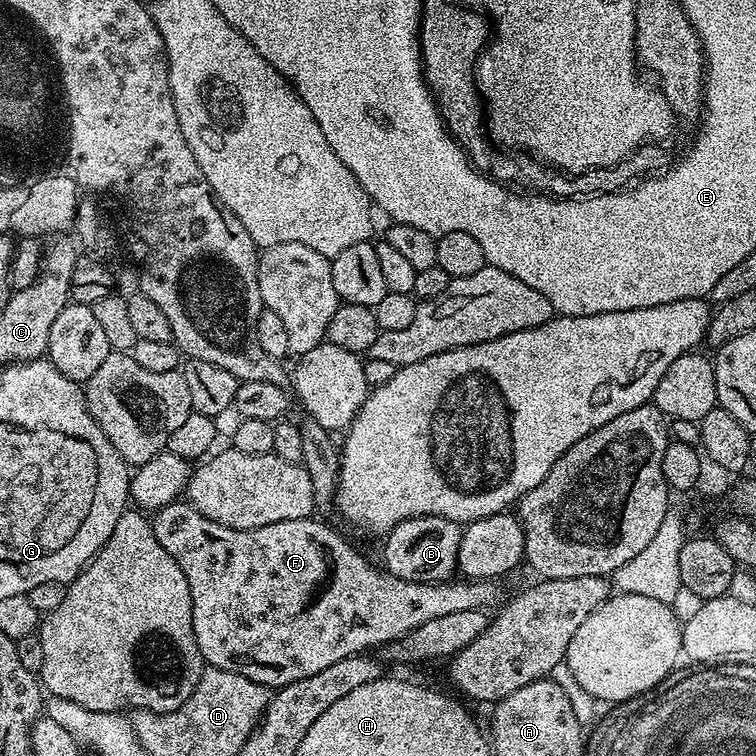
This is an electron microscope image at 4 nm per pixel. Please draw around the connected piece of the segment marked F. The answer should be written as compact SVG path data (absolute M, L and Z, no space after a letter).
M187 502L167 504L155 509L154 515L151 517L154 538L158 538L158 542L162 542L166 554L170 554L170 558L174 558L174 562L178 562L178 566L182 566L182 574L186 574L186 582L190 586L190 598L192 599L194 638L198 638L198 650L202 650L202 658L207 667L242 674L246 678L250 678L250 682L264 684L269 690L285 688L290 682L298 682L298 678L310 678L310 674L319 674L320 671L326 670L326 666L334 666L334 662L342 662L342 658L359 656L372 650L368 648L383 649L384 645L391 640L401 640L410 630L422 626L422 622L430 622L430 618L442 618L446 614L455 614L457 610L474 610L475 608L492 610L505 603L506 595L504 596L504 592L499 588L496 580L471 581L467 578L456 578L451 582L419 584L391 576L379 567L376 569L354 545L347 544L330 525L323 524L322 521L316 519L320 518L287 520L286 522L274 522L270 526L258 526L254 530L238 530L230 526L222 526L218 522L198 514L198 510Z

